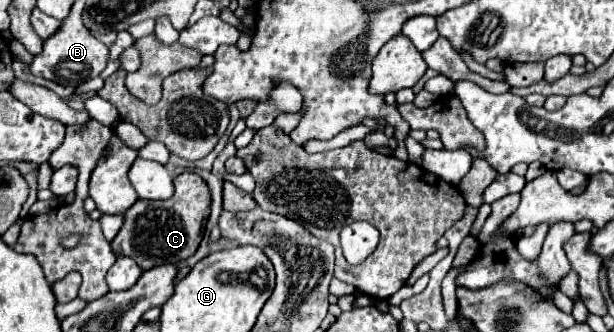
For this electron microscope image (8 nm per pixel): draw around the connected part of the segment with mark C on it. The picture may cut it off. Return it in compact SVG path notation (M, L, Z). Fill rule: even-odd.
M183 172L175 178L175 194L167 200L137 200L127 212L119 234L113 238L111 248L117 256L129 256L141 270L151 270L161 264L181 264L195 254L203 226L209 218L209 188L193 172Z

